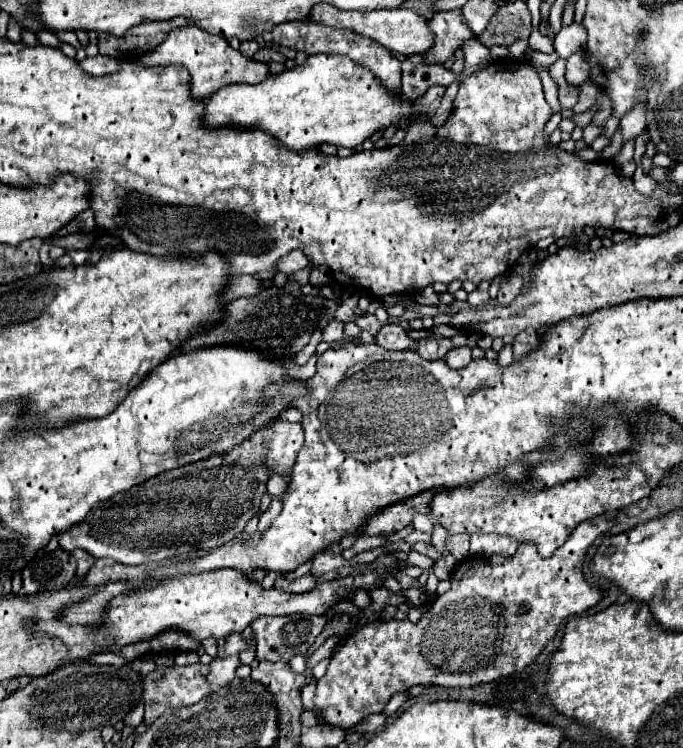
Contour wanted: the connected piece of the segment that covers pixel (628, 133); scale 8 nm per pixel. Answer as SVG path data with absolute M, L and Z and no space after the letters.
M646 97L636 101L636 105L620 119L620 129L624 139L632 139L646 129Z

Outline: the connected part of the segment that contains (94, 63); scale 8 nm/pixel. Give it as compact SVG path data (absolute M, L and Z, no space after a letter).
M96 55L96 57L86 57L80 61L80 67L90 73L90 75L108 75L108 73L116 73L116 69L120 69L120 61L114 57L106 57L106 55Z

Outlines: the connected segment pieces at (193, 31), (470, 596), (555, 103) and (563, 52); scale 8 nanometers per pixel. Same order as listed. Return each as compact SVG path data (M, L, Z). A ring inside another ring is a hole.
M186 25L174 29L164 43L160 43L154 51L144 55L146 65L168 65L168 63L182 63L188 67L192 75L192 95L196 99L204 99L218 89L232 85L232 83L260 83L270 75L266 63L258 63L240 51L232 49L224 37L216 37L196 25Z
M606 515L592 517L580 523L572 537L556 549L552 557L540 557L534 543L520 543L518 551L512 557L470 557L462 561L450 579L450 589L430 605L428 613L414 625L408 619L404 621L372 621L358 629L354 635L346 637L342 647L332 655L332 663L322 679L316 683L314 705L324 715L324 719L342 729L350 729L372 713L380 713L380 707L386 707L390 697L398 691L408 691L414 685L444 685L444 687L472 687L478 683L488 683L498 677L510 675L524 669L532 663L542 649L552 641L560 629L560 623L572 615L580 615L594 607L604 591L590 585L582 575L582 561L590 545L602 537L614 525ZM522 605L528 607L528 613L522 613Z
M540 73L540 77L542 77L546 101L550 103L550 107L554 109L554 113L560 113L562 107L560 107L560 101L558 101L558 85L556 85L556 81L548 73Z
M573 22L563 26L554 38L554 51L560 58L567 59L572 54L583 51L586 45L587 32L582 24Z

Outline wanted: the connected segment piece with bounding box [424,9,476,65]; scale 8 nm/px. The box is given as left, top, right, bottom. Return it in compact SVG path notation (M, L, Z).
M462 9L434 13L434 17L430 19L430 29L432 33L436 33L436 45L424 55L424 59L438 65L452 57L454 51L460 49L466 41L476 37L468 27Z

